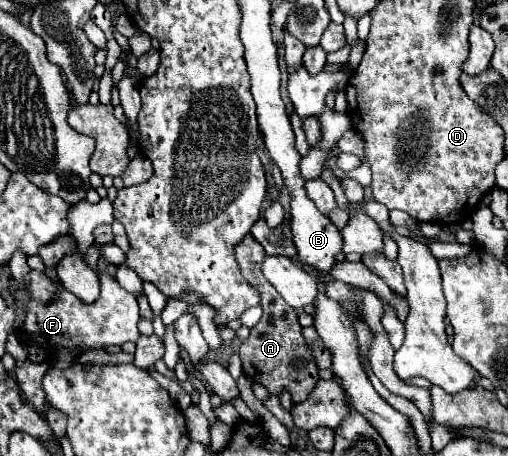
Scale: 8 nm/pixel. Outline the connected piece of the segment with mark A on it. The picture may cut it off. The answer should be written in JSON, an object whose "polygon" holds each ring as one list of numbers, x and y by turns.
{"polygon":[[245,235,245,239,237,245,237,263,241,267,243,277,259,291,261,295,261,307,263,317,261,321,251,329,251,335,247,341,241,343,239,355,243,361,243,373,261,385,267,387,269,393,279,395,281,389,289,389,291,399,295,403,305,401,307,395,313,391,313,387,319,381,319,367,313,357,313,349,305,343,305,337,301,333,301,325,297,321,297,313,269,287,269,281,261,273,261,265,265,259,263,245,253,239,253,235]]}

